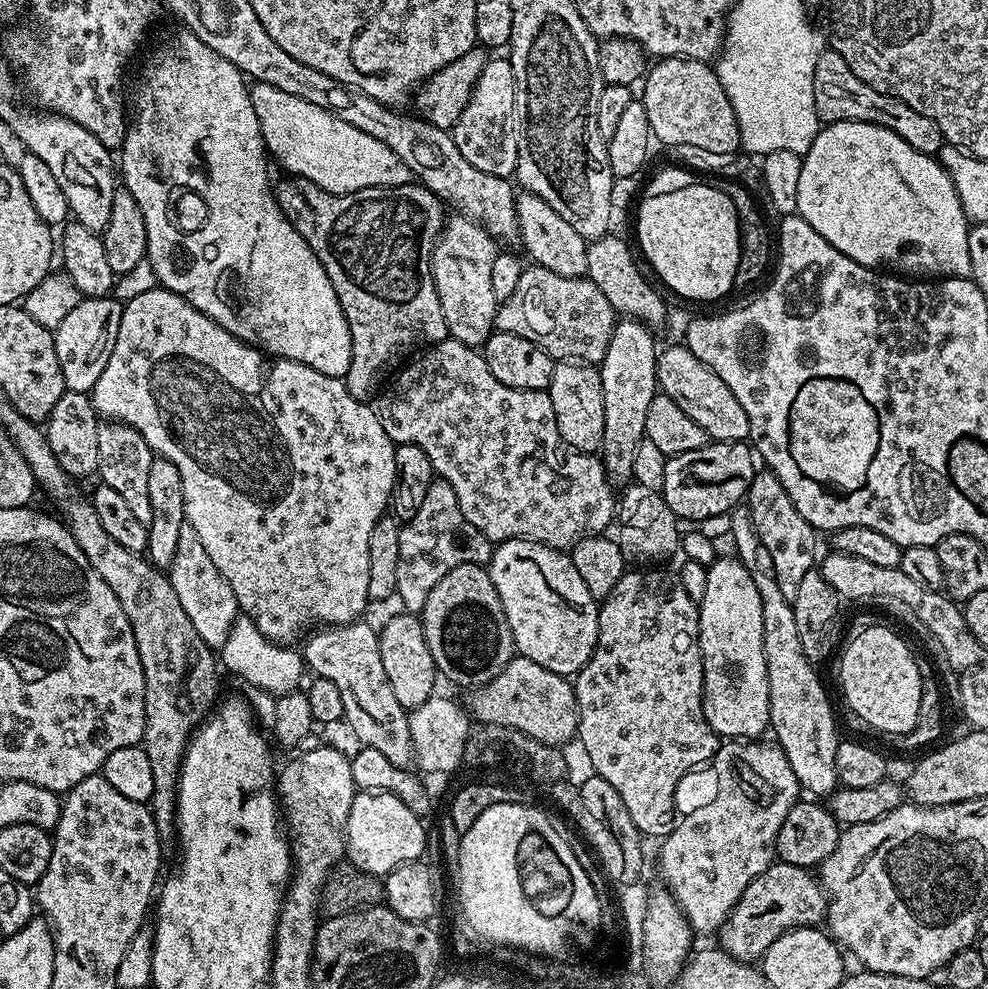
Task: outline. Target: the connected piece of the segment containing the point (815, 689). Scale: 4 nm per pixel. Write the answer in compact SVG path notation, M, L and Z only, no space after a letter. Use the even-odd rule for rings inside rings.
M740 506L731 513L730 540L736 543L735 555L750 570L754 586L762 598L762 646L766 654L766 674L770 690L770 732L780 751L786 754L798 782L808 788L813 797L827 798L836 791L836 751L841 733L836 733L836 716L828 701L828 692L816 673L817 665L806 658L802 650L802 638L798 638L798 626L794 622L794 610L789 597L778 590L774 574L774 558L762 546L762 538L754 530L747 507Z

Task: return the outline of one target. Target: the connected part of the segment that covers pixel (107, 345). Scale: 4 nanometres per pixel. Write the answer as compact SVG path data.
M115 295L90 296L82 298L62 322L54 329L54 350L58 350L58 366L62 366L64 387L70 391L91 393L93 386L106 370L106 362L110 362L110 354L114 354L114 342L118 342L118 325L122 323L124 304L115 300Z

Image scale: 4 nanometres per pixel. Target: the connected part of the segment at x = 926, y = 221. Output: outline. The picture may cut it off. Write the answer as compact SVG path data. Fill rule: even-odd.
M843 120L834 126L821 127L820 135L814 138L810 150L802 157L802 175L798 177L796 212L806 223L814 226L814 230L818 230L818 234L822 234L822 238L826 238L830 246L842 250L846 258L854 258L854 262L867 268L877 270L885 268L896 274L907 274L912 278L947 278L949 276L967 278L970 274L970 253L964 249L966 217L962 210L962 202L956 199L954 182L948 179L948 172L940 166L939 159L925 158L922 150L914 150L914 146L907 144L906 138L896 137L894 130L886 130L870 126L866 122L854 122L853 120Z

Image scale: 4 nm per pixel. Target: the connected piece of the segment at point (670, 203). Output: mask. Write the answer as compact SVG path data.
M664 168L661 170L660 173L657 174L656 177L653 178L652 181L649 182L648 189L645 190L644 197L642 197L640 200L640 209L638 209L636 212L636 240L635 243L638 245L638 248L638 243L640 243L641 249L639 248L639 251L642 253L642 256L642 251L644 251L644 256L646 259L648 259L649 266L652 267L658 275L660 275L661 281L659 280L659 283L663 285L665 289L667 289L666 287L668 287L670 291L677 292L677 294L680 295L681 298L684 300L720 300L723 298L724 295L727 294L728 291L731 290L731 288L734 288L734 285L736 284L736 271L738 270L738 262L740 261L740 223L738 222L738 218L736 217L736 211L734 210L734 202L730 202L730 198L728 197L728 195L725 194L723 187L716 185L715 188L714 185L707 184L706 181L699 180L699 178L696 176L691 176L691 174L688 173L687 170L684 168Z

